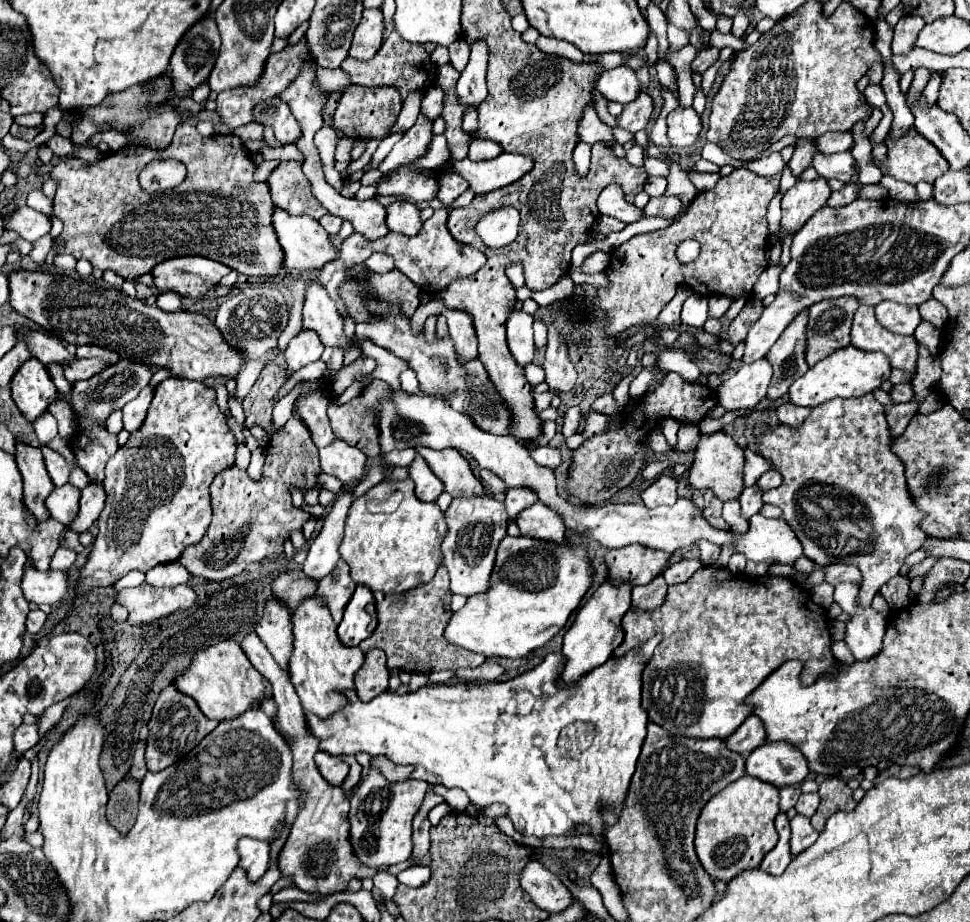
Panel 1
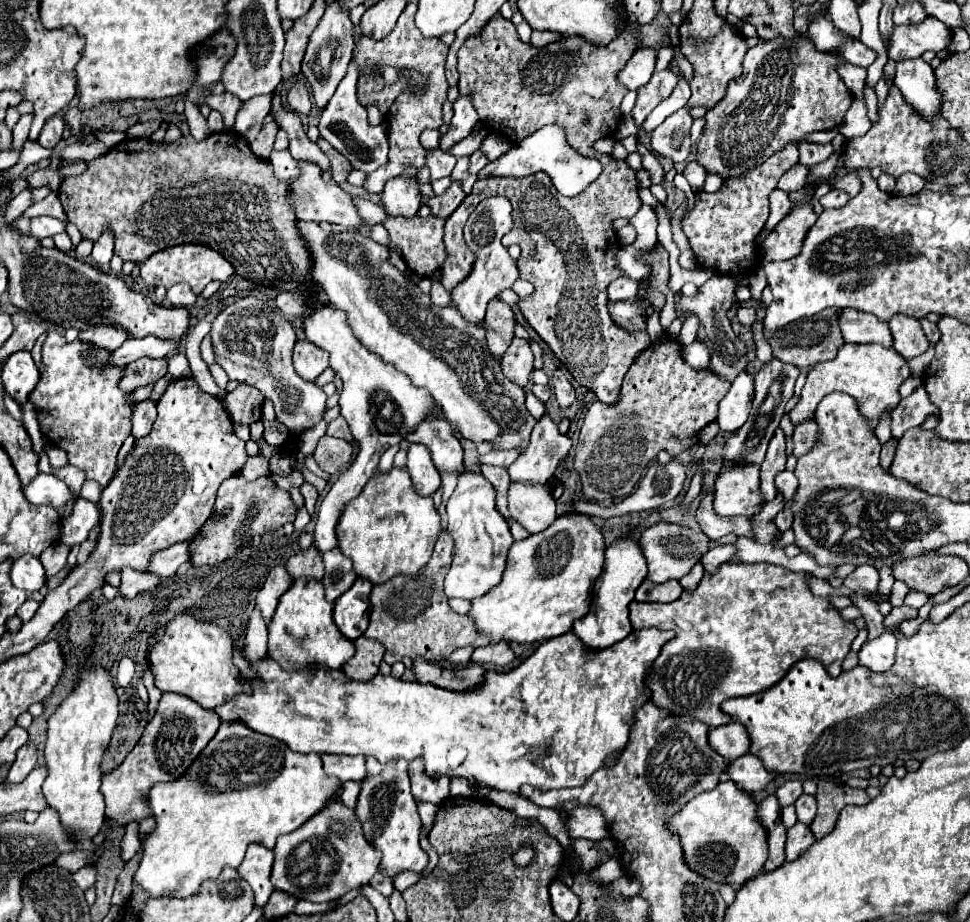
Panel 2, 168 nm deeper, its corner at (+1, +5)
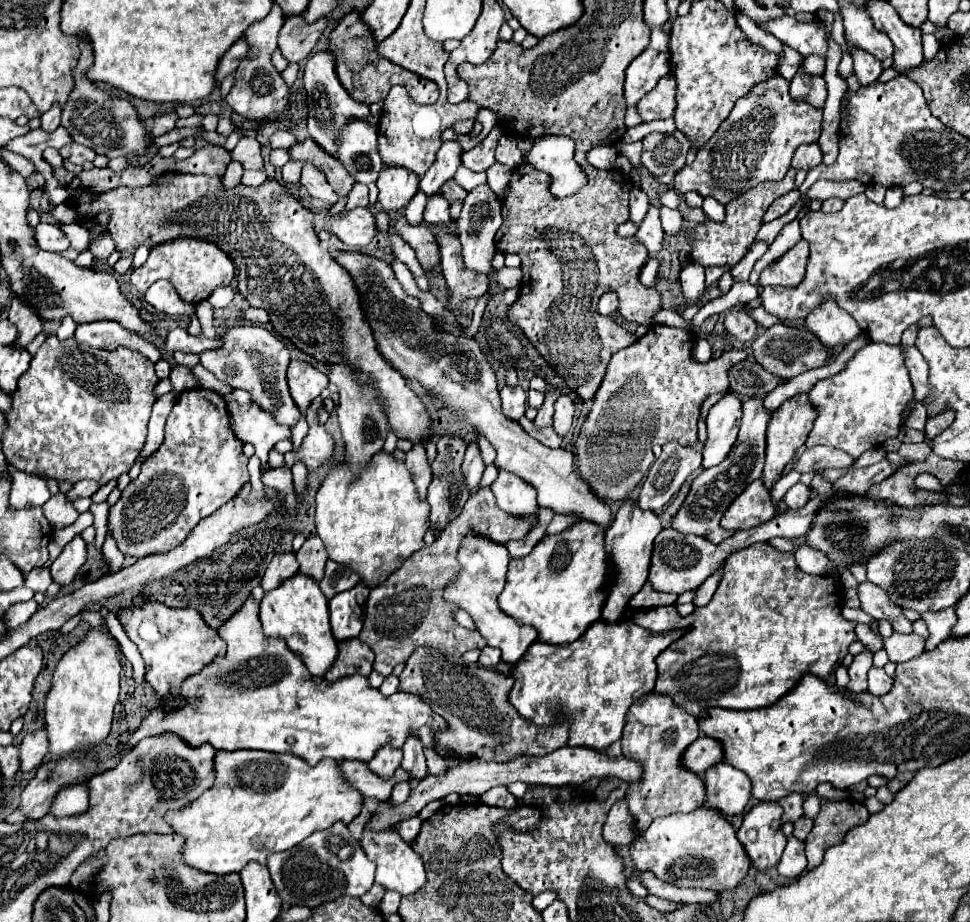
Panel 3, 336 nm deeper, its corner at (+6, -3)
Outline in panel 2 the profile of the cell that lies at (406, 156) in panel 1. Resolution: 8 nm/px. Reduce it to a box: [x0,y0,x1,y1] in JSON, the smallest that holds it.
[426,148,456,180]

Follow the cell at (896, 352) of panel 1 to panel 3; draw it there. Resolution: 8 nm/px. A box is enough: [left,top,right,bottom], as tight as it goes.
[805,298,861,348]

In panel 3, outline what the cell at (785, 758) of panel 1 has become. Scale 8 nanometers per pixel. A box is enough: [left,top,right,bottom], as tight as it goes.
[703,762,751,816]

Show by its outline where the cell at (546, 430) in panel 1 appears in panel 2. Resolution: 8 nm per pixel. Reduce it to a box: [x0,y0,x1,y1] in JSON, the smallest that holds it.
[480,450,518,468]

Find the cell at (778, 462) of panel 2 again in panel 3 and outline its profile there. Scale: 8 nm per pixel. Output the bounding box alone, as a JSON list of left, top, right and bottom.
[761,392,817,488]

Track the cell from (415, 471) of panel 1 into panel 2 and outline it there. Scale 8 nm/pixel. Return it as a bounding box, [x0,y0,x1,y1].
[406,444,440,496]

